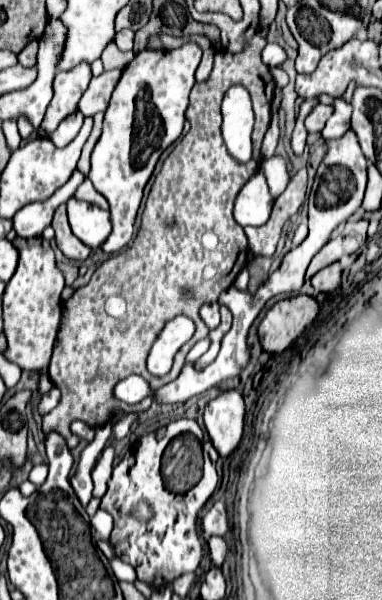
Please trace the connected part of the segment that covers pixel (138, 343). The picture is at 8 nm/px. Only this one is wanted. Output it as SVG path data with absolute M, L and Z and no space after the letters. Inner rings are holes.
M255 34L239 54L221 54L221 52L215 54L215 66L213 66L209 80L203 82L203 84L195 84L193 90L191 90L191 104L189 104L189 110L187 110L187 120L191 122L191 130L187 132L187 136L181 138L179 146L175 146L175 150L163 162L163 168L161 168L159 176L155 178L153 188L149 192L149 198L145 202L145 210L141 214L141 228L137 232L137 238L133 240L133 246L127 246L119 254L113 254L109 260L105 260L93 272L89 284L77 288L71 294L71 298L63 302L61 326L59 326L57 342L55 342L53 356L51 356L51 362L49 362L49 378L61 390L61 402L59 402L57 408L53 408L43 418L43 432L45 434L47 432L61 434L69 449L75 448L80 442L80 439L70 430L73 420L83 420L91 428L97 428L97 426L103 426L111 418L115 408L121 408L123 412L145 412L149 408L151 400L143 400L141 404L135 404L135 406L119 402L113 396L115 384L119 380L131 376L131 374L143 376L151 384L153 390L171 382L171 380L175 380L179 376L183 364L185 364L187 352L193 348L193 344L197 340L201 340L209 334L207 326L199 318L199 306L205 304L205 302L217 302L219 294L233 284L235 276L247 264L247 236L245 236L243 228L233 218L233 204L235 204L239 190L247 184L247 180L261 166L261 142L263 142L263 136L265 136L265 130L267 130L267 120L271 120L271 98L273 98L275 82L273 82L269 68L261 62L261 50L263 50L265 44L267 44L267 40L261 38L259 34ZM233 84L243 84L249 90L251 100L253 100L253 112L255 112L253 156L245 164L237 162L227 152L227 146L225 146L223 136L221 136L221 100L223 100L223 94ZM111 294L119 294L127 300L127 312L123 316L123 320L127 320L127 324L129 324L127 332L121 332L117 328L119 320L111 318L103 308L105 300ZM177 314L191 318L195 322L197 330L195 330L193 338L175 356L175 364L173 364L171 372L163 378L151 376L147 372L147 366L145 366L147 354L149 354L155 338L159 336L161 328L169 320L173 320Z

